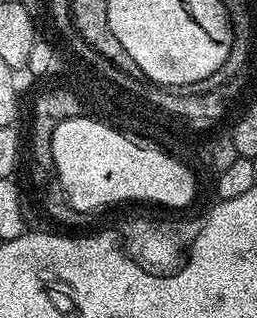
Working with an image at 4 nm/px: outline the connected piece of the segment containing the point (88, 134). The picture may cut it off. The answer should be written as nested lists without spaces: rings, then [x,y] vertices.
[[[77,119],[74,124],[61,124],[58,136],[54,136],[48,149],[58,156],[60,172],[56,180],[66,180],[67,202],[78,204],[76,210],[93,213],[94,208],[106,208],[109,204],[122,204],[125,200],[151,200],[154,204],[163,204],[166,208],[186,208],[194,200],[196,185],[186,175],[184,166],[174,164],[167,156],[160,155],[160,150],[144,150],[136,147],[136,142],[122,140],[120,134],[106,132],[105,126],[89,124],[87,119]]]

